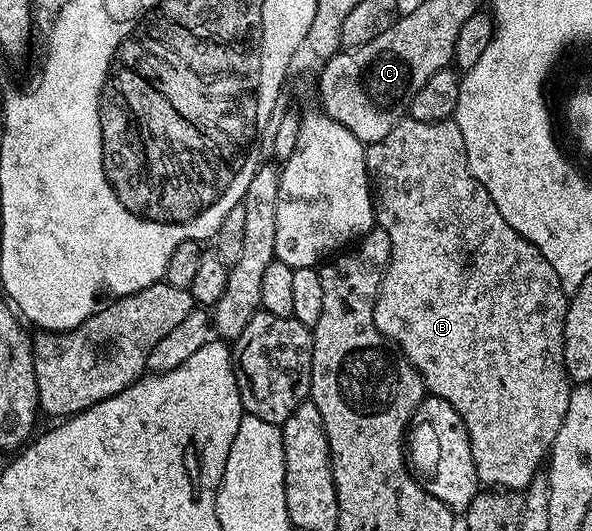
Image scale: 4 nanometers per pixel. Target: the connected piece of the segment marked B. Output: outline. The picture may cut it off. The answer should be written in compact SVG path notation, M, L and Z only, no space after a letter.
M405 117L385 137L381 137L381 141L370 144L366 153L367 177L371 180L371 194L375 204L375 223L383 227L385 233L389 233L391 246L391 260L387 262L387 271L375 298L377 329L418 369L424 388L430 394L449 401L449 405L457 409L461 421L465 421L473 465L477 469L480 484L487 489L522 492L540 474L553 441L561 429L561 421L565 421L565 413L569 409L573 387L567 378L563 360L563 326L569 302L568 292L559 286L557 273L553 273L553 265L549 265L549 261L541 257L538 249L525 241L525 237L521 237L517 229L513 229L513 225L505 221L505 217L501 217L489 193L472 177L465 153L465 137L461 137L461 129L455 124L454 118L426 123Z

